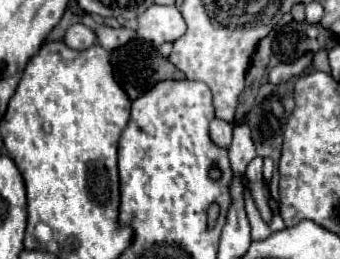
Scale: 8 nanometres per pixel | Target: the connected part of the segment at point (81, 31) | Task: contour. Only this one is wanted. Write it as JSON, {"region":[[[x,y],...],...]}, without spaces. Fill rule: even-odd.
{"region":[[[77,23],[77,25],[71,25],[65,33],[65,43],[73,49],[87,49],[91,45],[95,45],[97,41],[97,33],[89,27],[85,27],[83,23]]]}

